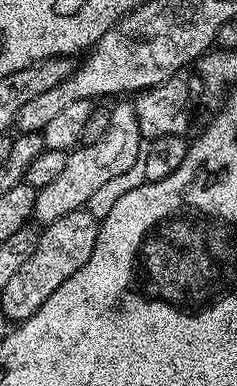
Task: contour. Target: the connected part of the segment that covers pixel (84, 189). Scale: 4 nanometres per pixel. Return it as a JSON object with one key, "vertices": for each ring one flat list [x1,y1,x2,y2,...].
{"vertices":[[127,101,116,102,119,104,110,108,111,124,105,137,101,137,101,141,83,143,74,148,65,161,65,173,61,173,49,185,36,190,34,222,46,225,57,221,57,217,65,217,65,213,73,213,86,208,89,197,93,197,93,193,97,193,97,189,102,189,113,177,126,173,128,169,133,169,135,163,140,162,141,147,139,151,139,143,141,144,141,136,135,109,130,102,123,102]]}

